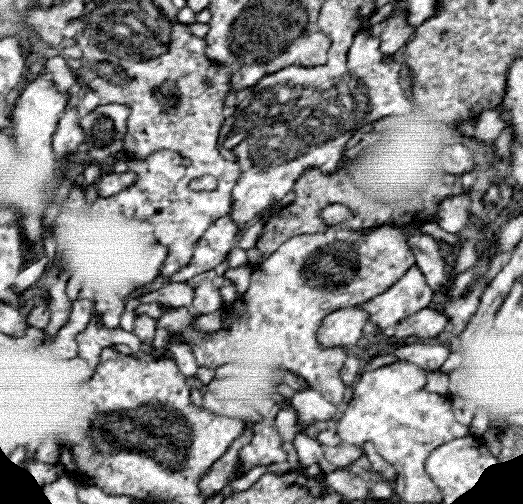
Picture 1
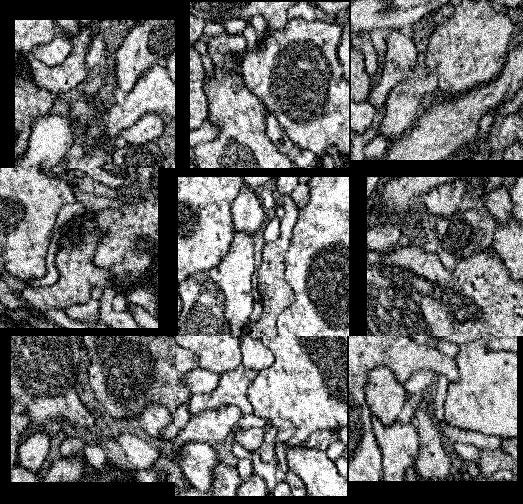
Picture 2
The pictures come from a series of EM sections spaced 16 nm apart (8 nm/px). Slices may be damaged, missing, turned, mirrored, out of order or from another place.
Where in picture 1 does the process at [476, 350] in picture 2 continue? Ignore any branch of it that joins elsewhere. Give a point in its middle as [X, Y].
[390, 405]

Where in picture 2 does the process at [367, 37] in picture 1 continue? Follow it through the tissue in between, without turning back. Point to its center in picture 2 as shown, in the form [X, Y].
[31, 452]

